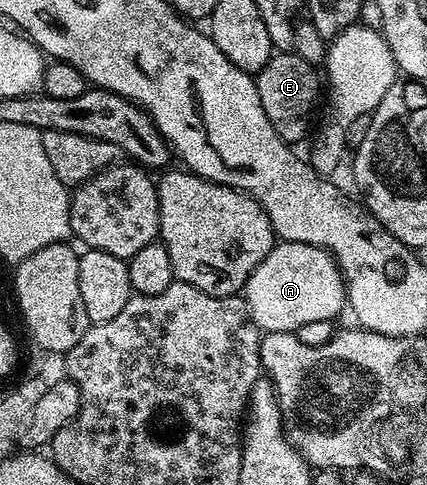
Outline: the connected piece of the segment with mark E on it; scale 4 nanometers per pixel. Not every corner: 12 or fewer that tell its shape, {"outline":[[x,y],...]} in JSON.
{"outline":[[295,51],[273,52],[255,74],[284,141],[308,129],[317,70]]}

